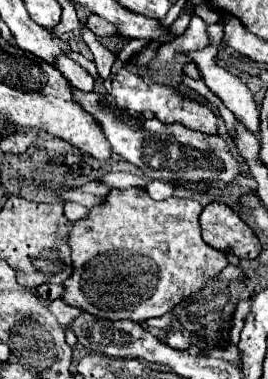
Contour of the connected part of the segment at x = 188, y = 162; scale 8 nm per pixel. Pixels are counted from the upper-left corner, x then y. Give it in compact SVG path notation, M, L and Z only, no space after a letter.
M67 82L67 86L71 86L77 104L87 114L93 114L93 118L97 118L113 152L117 152L131 164L139 166L149 180L165 180L165 182L221 180L227 184L239 174L239 166L231 156L231 152L227 150L225 140L221 136L189 130L183 124L163 124L157 118L151 118L147 122L143 114L131 114L129 110L117 106L117 102L113 102L109 94L105 94L103 102L103 94L81 92L71 82Z

